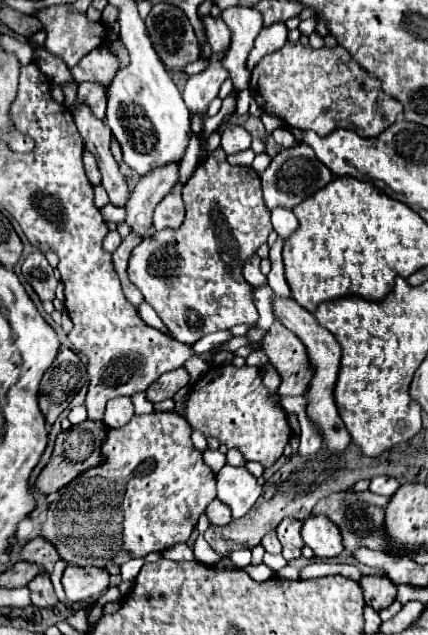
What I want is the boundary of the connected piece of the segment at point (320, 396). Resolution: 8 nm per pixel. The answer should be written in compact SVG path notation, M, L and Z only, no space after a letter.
M272 297L272 311L274 311L274 317L286 327L290 329L294 335L300 337L300 341L306 345L308 349L308 357L316 369L316 375L312 377L312 383L310 383L310 389L306 393L308 397L308 415L310 419L318 425L318 429L322 431L324 435L324 443L330 451L342 451L348 443L350 443L350 433L346 431L338 411L336 411L336 403L334 403L334 383L336 383L336 377L338 377L338 369L340 369L340 345L338 341L334 339L334 335L324 329L322 325L318 325L316 317L312 313L308 313L304 307L300 307L292 297Z

